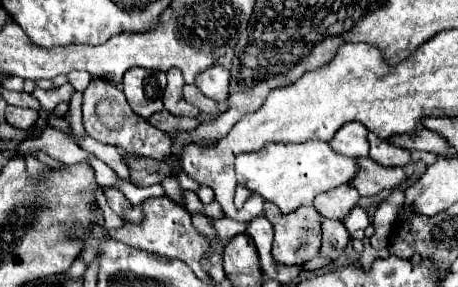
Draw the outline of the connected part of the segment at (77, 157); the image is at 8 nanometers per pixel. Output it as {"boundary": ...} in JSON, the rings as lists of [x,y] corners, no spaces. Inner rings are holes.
{"boundary":[[[45,127],[41,137],[23,141],[19,145],[17,153],[35,153],[35,151],[45,151],[49,157],[53,157],[65,165],[87,161],[91,157],[81,147],[77,147],[75,141],[67,133],[53,129],[53,127]]]}

